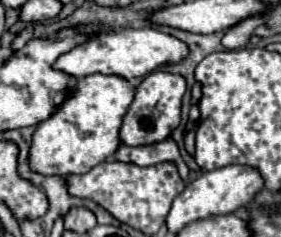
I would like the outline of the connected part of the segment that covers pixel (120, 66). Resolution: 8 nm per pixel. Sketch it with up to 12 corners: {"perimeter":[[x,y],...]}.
{"perimeter":[[154,28],[92,36],[56,60],[74,78],[134,80],[180,64],[180,40]]}

